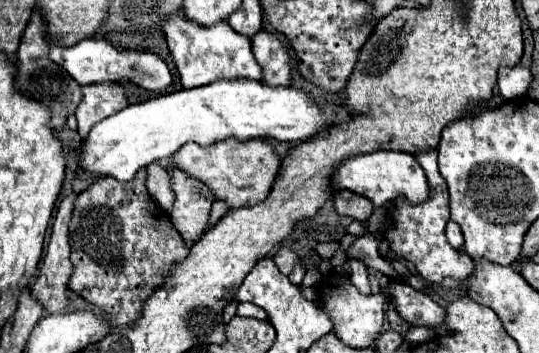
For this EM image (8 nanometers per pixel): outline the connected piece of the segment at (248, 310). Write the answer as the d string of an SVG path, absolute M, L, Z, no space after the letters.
M250 302L240 303L240 305L238 305L236 315L240 315L240 317L256 317L256 319L266 319L266 313L264 313L258 305Z

